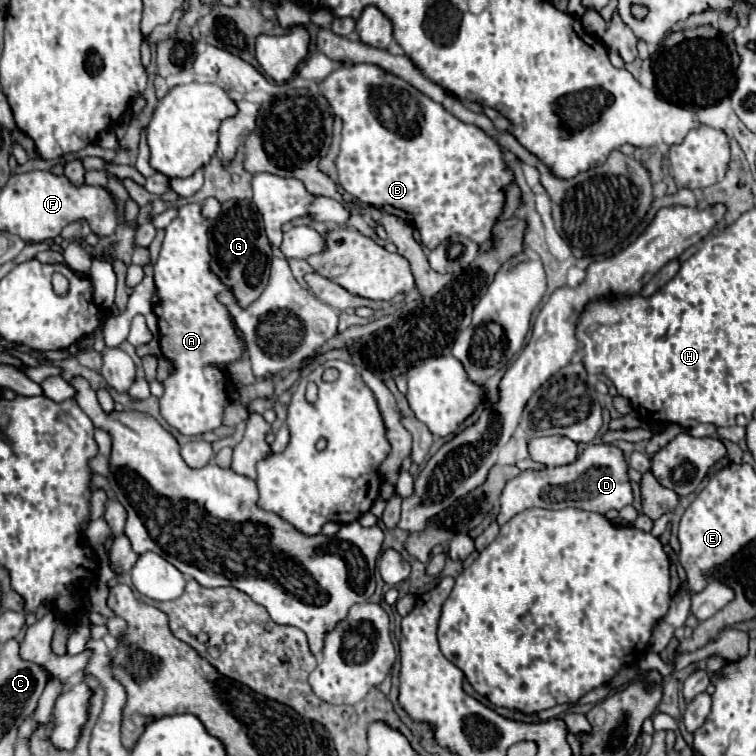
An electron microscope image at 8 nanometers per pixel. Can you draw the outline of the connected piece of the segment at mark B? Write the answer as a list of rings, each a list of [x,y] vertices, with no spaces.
[[[342,64],[318,84],[318,92],[342,120],[340,152],[334,162],[346,192],[418,228],[422,244],[430,250],[452,234],[468,236],[480,248],[490,246],[492,226],[504,206],[504,188],[514,180],[494,138],[482,128],[454,118],[442,104],[374,64]]]

